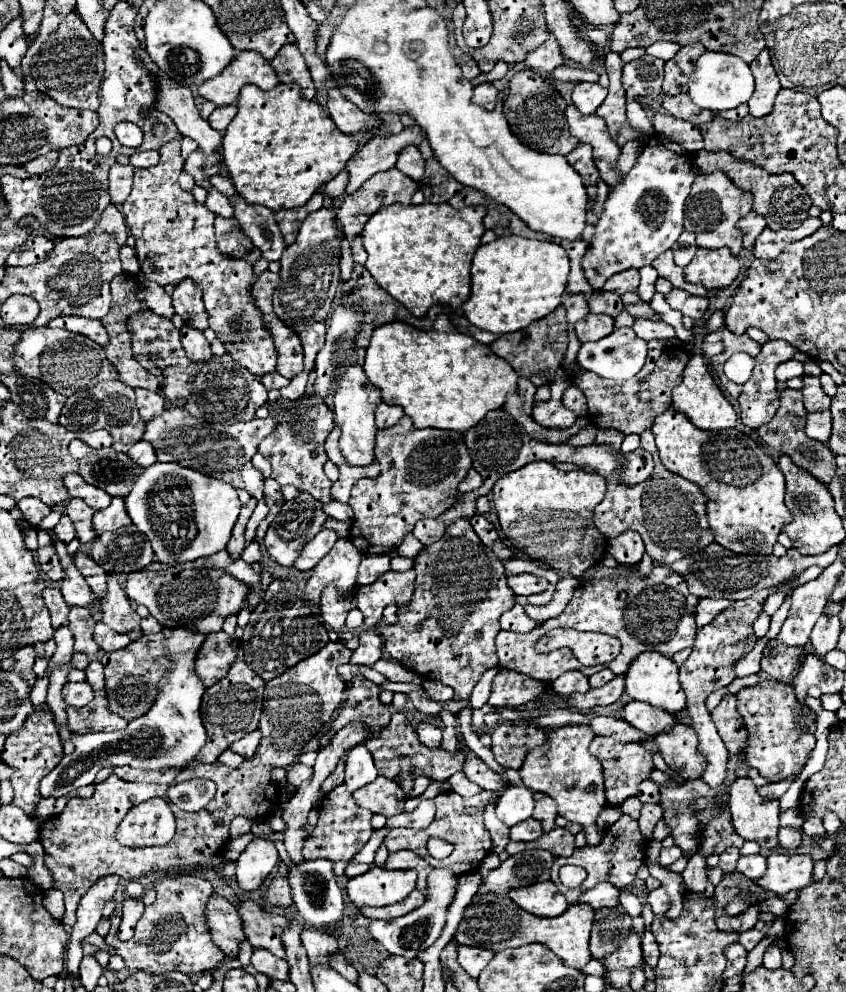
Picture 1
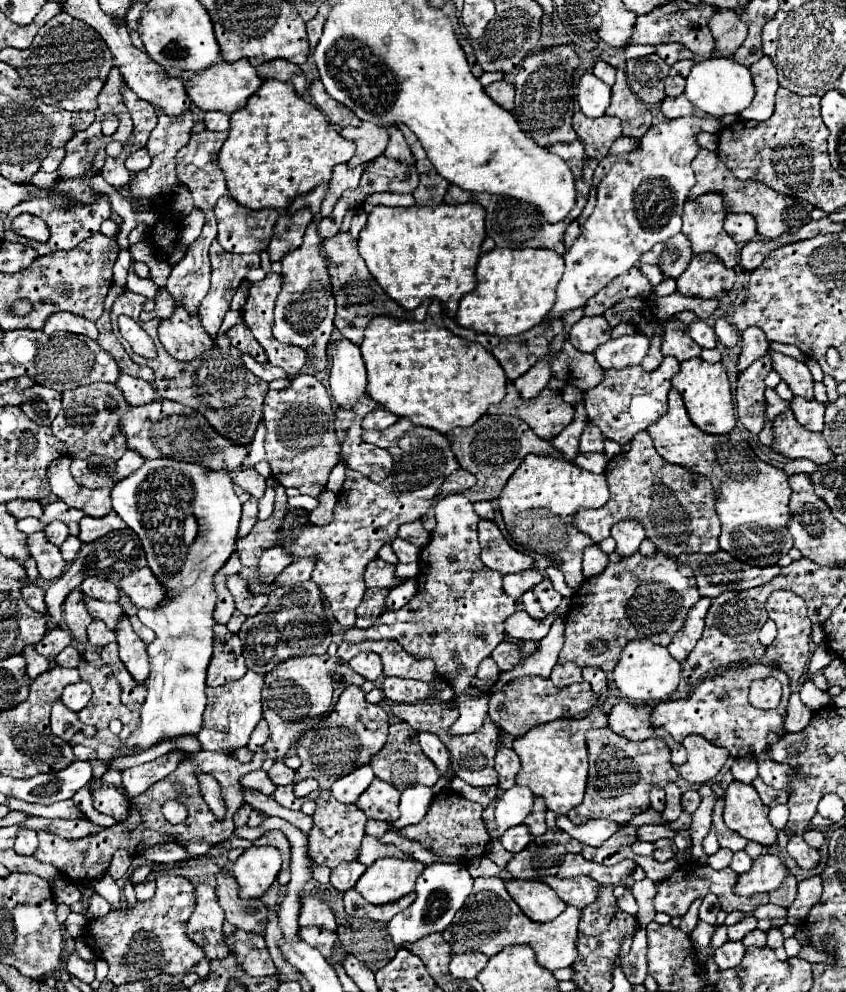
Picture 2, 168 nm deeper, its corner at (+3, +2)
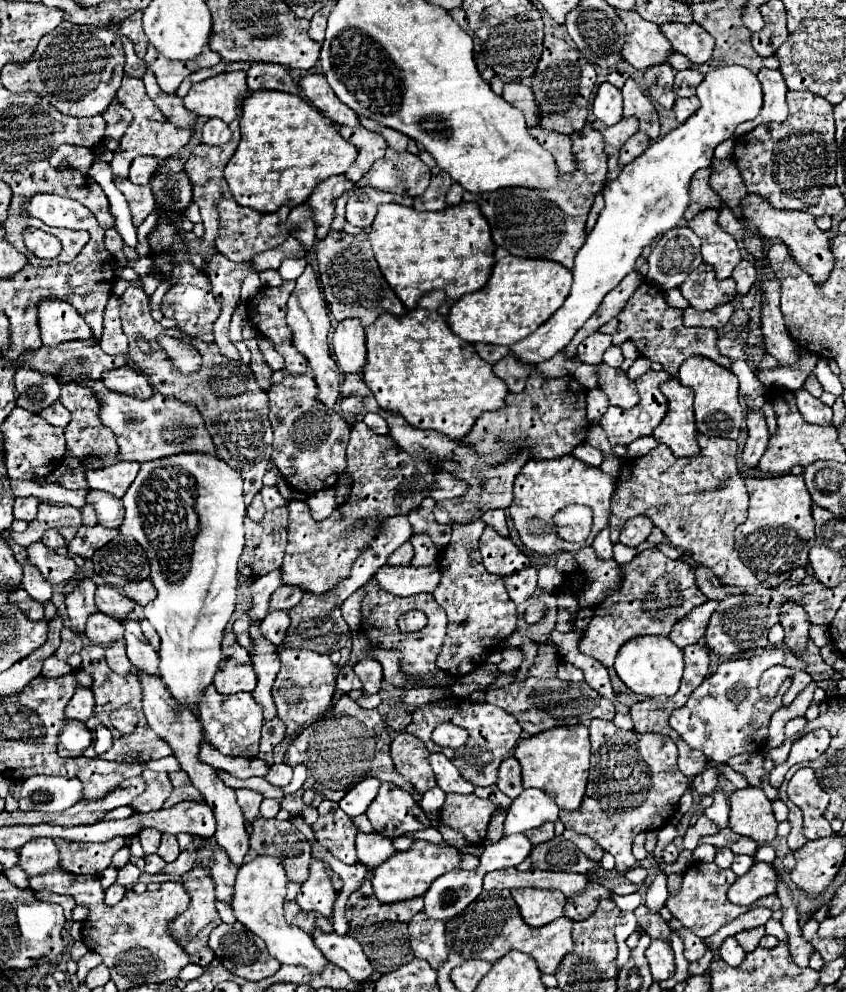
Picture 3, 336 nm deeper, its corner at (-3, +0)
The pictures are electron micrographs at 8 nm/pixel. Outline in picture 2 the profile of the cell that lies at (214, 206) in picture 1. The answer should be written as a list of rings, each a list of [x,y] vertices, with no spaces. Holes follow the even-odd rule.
[[[221,197],[215,205],[215,217],[219,223],[219,235],[217,241],[219,245],[229,251],[229,253],[261,253],[269,247],[269,241],[273,237],[273,227],[277,217],[281,215],[279,209],[261,209],[261,211],[253,211],[247,207],[241,207],[239,203],[235,203],[235,199],[231,197]]]

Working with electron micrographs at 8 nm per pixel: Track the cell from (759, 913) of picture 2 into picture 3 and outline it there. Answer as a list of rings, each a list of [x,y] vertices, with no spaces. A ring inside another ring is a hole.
[[[763,907],[751,909],[751,911],[743,913],[741,917],[733,919],[729,925],[721,927],[717,933],[713,933],[709,939],[705,939],[705,943],[711,945],[711,949],[717,949],[717,947],[723,943],[725,937],[735,935],[735,933],[739,933],[739,931],[743,931],[743,929],[753,929],[753,927],[765,925],[765,923],[771,919],[771,913],[773,913],[771,909],[763,909]]]

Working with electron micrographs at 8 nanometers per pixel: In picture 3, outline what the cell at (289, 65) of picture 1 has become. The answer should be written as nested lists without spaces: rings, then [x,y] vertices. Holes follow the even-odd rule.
[[[251,63],[247,71],[247,85],[251,91],[259,89],[277,89],[285,93],[299,95],[301,87],[293,83],[289,69],[283,65],[273,65],[273,63]]]

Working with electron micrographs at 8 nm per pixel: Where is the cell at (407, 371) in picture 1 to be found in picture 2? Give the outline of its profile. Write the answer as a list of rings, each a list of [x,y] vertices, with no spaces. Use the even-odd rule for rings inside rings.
[[[431,305],[427,319],[421,323],[395,317],[375,317],[365,329],[361,353],[367,365],[367,395],[397,417],[407,417],[411,423],[435,429],[439,433],[447,433],[455,427],[471,427],[485,415],[489,405],[505,399],[507,377],[503,375],[497,359],[479,343],[453,335],[443,325],[439,305]]]

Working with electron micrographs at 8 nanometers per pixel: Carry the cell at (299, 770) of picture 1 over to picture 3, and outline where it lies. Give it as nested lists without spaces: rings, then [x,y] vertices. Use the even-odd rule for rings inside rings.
[[[273,763],[265,779],[267,779],[271,785],[285,787],[285,785],[291,783],[291,777],[293,777],[293,767],[291,767],[291,765],[285,765],[285,763]]]

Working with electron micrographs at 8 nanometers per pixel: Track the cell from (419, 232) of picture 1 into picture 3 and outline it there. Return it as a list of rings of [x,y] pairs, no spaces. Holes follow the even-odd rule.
[[[397,203],[379,205],[377,217],[369,231],[369,241],[383,277],[407,309],[415,309],[423,295],[437,289],[443,289],[453,301],[459,301],[467,293],[479,291],[487,283],[491,267],[495,263],[491,229],[477,203],[461,203],[443,211],[417,211],[413,207],[403,207]]]

